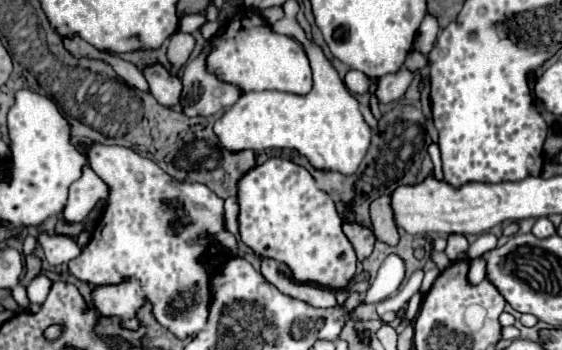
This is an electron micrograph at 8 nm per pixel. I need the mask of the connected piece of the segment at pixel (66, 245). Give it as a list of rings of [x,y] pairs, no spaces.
[[[40,234],[38,242],[40,242],[40,246],[42,246],[44,254],[46,254],[46,260],[52,266],[66,264],[66,262],[70,262],[72,258],[76,258],[80,254],[80,246],[70,236]]]

